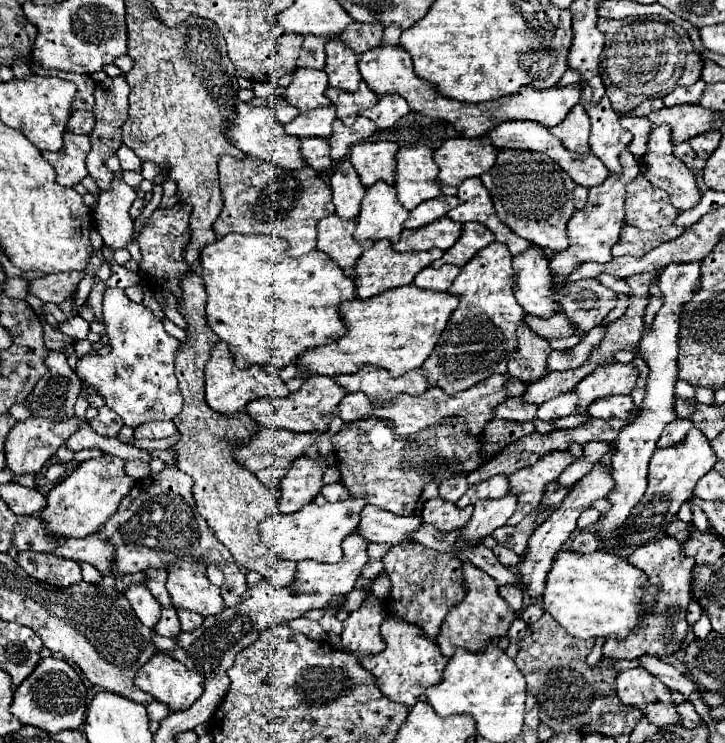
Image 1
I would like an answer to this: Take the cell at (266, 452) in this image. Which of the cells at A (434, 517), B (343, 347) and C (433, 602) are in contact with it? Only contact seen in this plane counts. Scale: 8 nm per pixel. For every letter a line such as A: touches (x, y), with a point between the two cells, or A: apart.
A: apart
B: apart
C: apart

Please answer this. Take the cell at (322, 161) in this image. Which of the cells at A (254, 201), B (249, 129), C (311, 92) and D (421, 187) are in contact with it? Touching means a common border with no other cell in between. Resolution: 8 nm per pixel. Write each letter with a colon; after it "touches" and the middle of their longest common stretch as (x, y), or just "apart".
A: touches (314, 169)
B: touches (300, 153)
C: apart
D: apart

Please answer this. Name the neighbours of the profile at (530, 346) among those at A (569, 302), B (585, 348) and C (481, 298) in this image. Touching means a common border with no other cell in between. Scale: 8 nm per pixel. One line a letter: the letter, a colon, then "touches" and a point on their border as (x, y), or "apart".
A: apart
B: touches (547, 360)
C: touches (516, 345)

